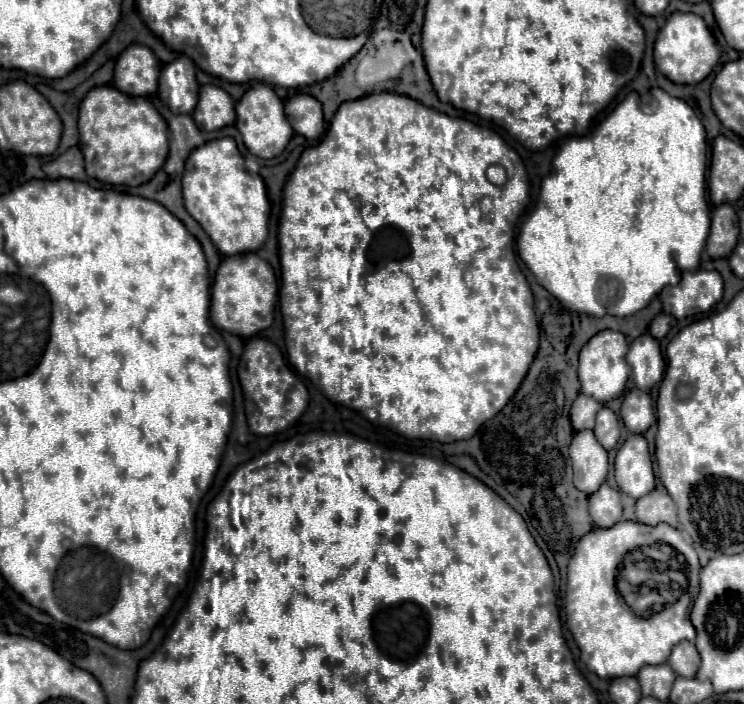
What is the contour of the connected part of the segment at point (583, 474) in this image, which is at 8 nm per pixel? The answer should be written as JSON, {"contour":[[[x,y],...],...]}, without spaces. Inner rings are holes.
{"contour":[[[592,430],[574,434],[570,442],[570,458],[574,470],[574,486],[590,496],[604,484],[608,476],[608,454],[598,444]]]}

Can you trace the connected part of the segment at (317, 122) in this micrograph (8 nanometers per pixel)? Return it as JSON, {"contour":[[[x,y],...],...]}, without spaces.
{"contour":[[[296,94],[294,98],[286,100],[284,108],[296,134],[308,140],[316,140],[322,136],[324,116],[322,116],[322,106],[316,98],[308,94]]]}

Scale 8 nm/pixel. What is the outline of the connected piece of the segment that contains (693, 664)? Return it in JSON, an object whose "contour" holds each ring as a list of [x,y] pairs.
{"contour":[[[680,642],[676,648],[672,648],[668,664],[678,676],[694,678],[700,668],[700,656],[696,646],[692,642]]]}

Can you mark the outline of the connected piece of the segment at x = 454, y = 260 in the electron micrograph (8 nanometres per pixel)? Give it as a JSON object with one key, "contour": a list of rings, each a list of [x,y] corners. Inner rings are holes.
{"contour":[[[392,92],[344,102],[334,114],[324,140],[318,146],[304,150],[284,188],[284,208],[278,234],[282,266],[280,312],[286,328],[286,354],[292,368],[300,376],[308,378],[333,403],[352,408],[372,424],[386,426],[404,438],[438,442],[472,438],[486,420],[496,416],[496,412],[508,404],[538,352],[540,330],[534,316],[534,296],[514,254],[514,230],[526,202],[526,168],[520,156],[494,130],[464,118],[450,118],[448,114],[432,110],[408,96]],[[490,164],[506,168],[508,182],[504,186],[494,186],[486,180],[486,168]]]}

